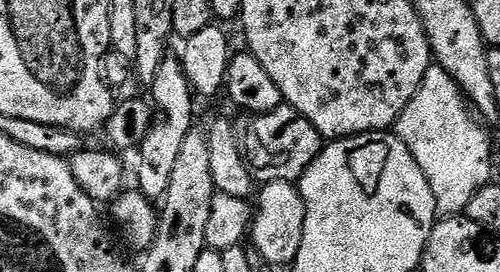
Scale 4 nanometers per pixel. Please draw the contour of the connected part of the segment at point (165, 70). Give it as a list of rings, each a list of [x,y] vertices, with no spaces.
[[[169,54],[163,58],[149,86],[149,92],[151,92],[150,99],[156,112],[152,117],[151,128],[146,132],[145,138],[137,149],[139,162],[137,164],[138,184],[136,185],[144,197],[155,202],[162,199],[168,190],[171,173],[179,157],[183,140],[195,126],[193,122],[195,98],[184,73],[182,61],[176,55],[173,57],[173,54]]]

